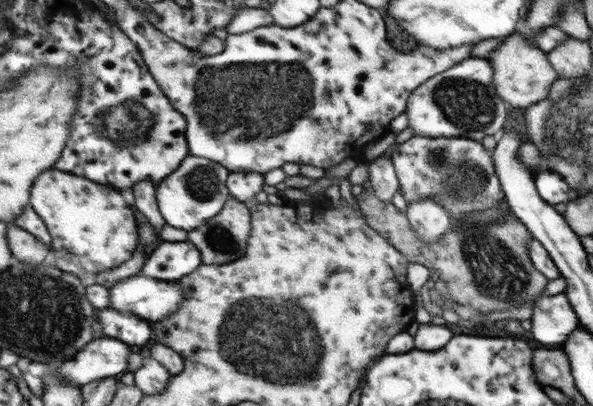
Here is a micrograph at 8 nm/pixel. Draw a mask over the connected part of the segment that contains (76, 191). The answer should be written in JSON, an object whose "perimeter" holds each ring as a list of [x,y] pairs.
{"perimeter":[[[54,167],[43,174],[34,184],[32,206],[50,228],[58,268],[76,276],[86,276],[108,272],[134,256],[140,242],[138,220],[124,200],[124,194],[107,184]]]}

